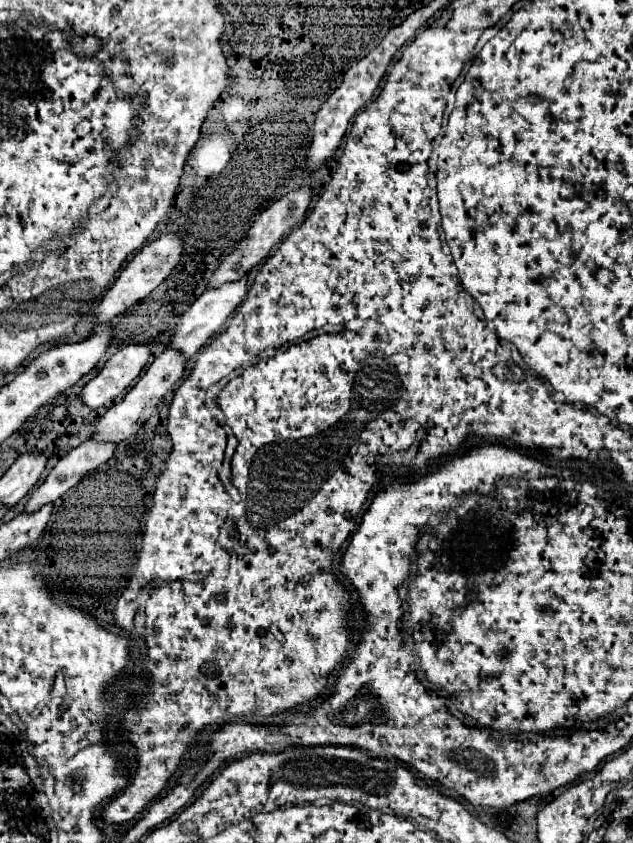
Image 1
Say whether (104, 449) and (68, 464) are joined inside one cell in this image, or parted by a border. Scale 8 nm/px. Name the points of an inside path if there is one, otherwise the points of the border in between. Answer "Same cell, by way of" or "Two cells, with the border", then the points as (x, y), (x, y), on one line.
Same cell, by way of (87, 464)

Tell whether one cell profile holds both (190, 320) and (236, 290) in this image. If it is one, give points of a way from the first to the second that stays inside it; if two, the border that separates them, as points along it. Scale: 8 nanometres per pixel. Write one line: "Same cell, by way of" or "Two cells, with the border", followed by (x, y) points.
Same cell, by way of (215, 308)

